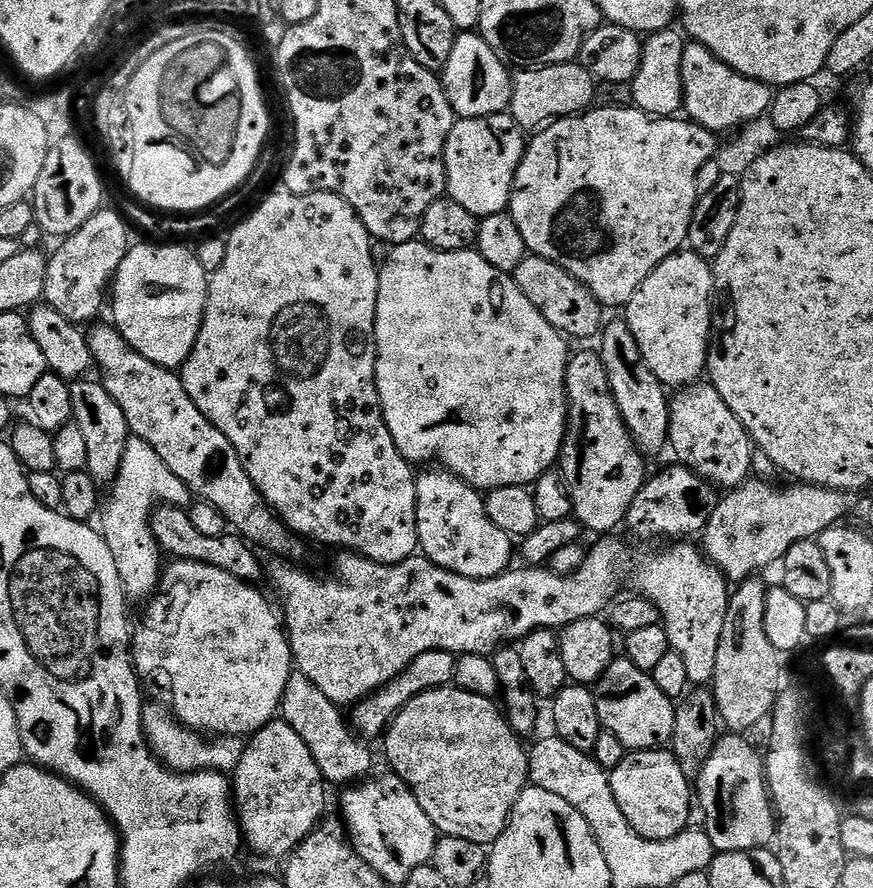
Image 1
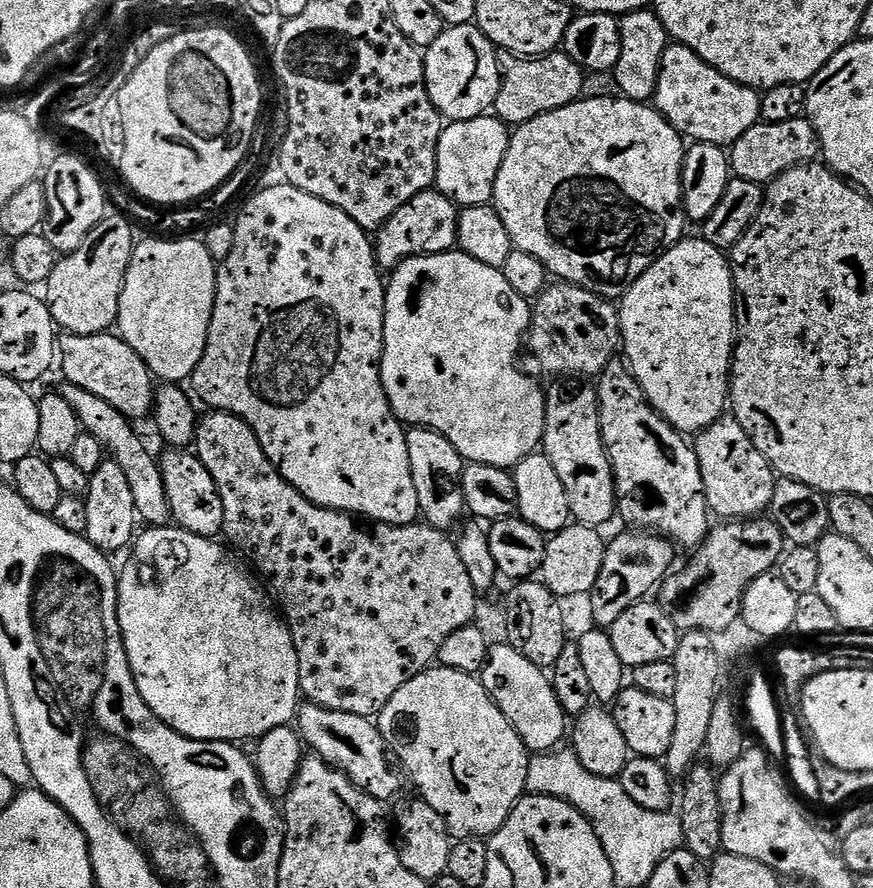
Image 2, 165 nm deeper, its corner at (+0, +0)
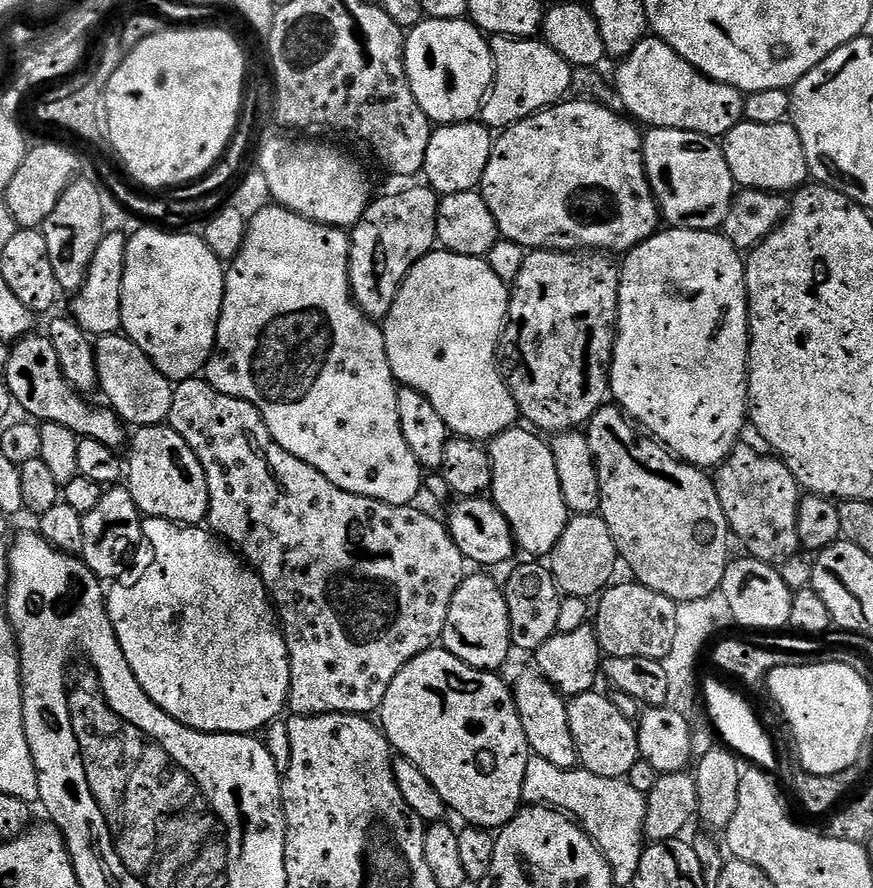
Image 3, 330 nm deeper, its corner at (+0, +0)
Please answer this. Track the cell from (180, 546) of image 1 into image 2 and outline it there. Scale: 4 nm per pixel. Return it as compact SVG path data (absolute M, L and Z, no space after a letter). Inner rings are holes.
M70 383L63 385L62 395L72 408L74 414L80 419L80 427L83 431L89 432L104 447L105 453L110 460L122 468L126 479L130 484L131 497L134 498L137 517L145 525L153 528L162 528L173 523L170 504L167 502L166 490L163 485L163 476L160 473L160 466L157 457L152 457L150 449L144 445L144 440L135 432L133 421L124 416L110 402L102 402L94 394L82 390Z

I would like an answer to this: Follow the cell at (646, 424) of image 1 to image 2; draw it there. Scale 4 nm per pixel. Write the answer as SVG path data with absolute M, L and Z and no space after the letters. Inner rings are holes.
M617 358L611 360L606 366L606 370L602 370L598 379L595 381L594 387L596 389L596 397L600 403L600 429L602 430L602 442L604 449L608 455L608 461L612 467L612 477L616 479L616 511L619 519L624 519L625 525L631 526L636 530L643 530L645 532L653 533L657 536L664 537L665 540L672 541L673 545L679 546L681 549L695 550L700 547L700 543L708 537L710 531L710 513L708 510L708 503L706 502L706 494L702 486L702 470L698 466L698 458L696 457L696 449L691 443L688 444L683 435L677 432L672 425L665 422L663 418L656 413L656 409L652 407L650 401L646 398L646 394L642 390L642 386L634 378L631 368L623 359Z

